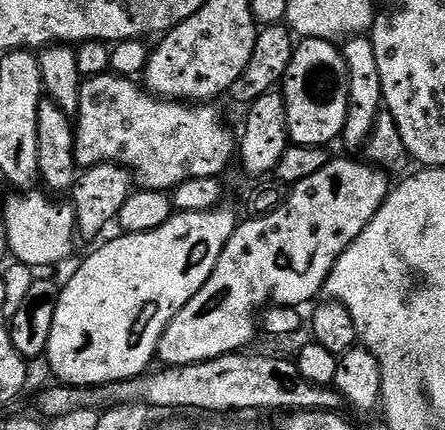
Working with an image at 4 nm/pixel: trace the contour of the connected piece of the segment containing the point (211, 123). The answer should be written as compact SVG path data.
M117 74L83 79L80 102L74 120L74 157L79 169L97 164L121 164L130 169L139 189L169 193L178 184L192 178L218 178L236 156L236 136L222 121L222 112L210 102L191 106L186 102L164 100L151 94L141 83Z

